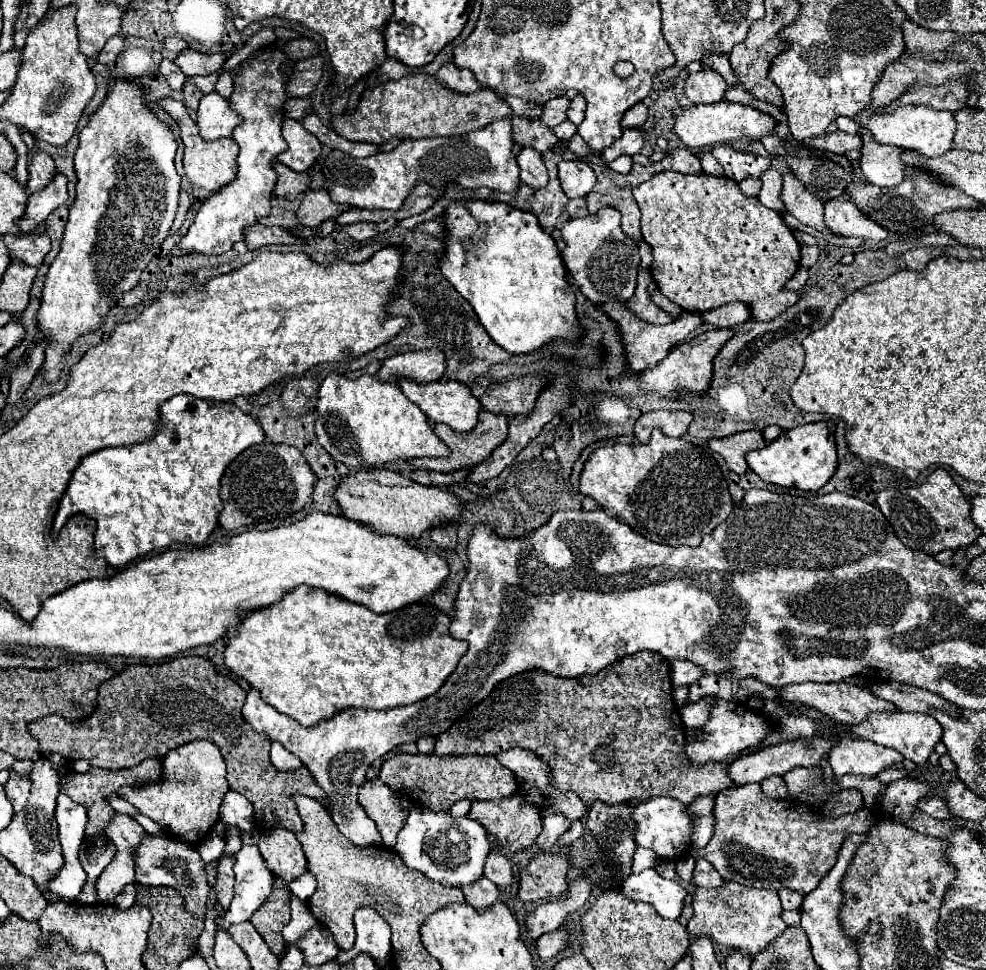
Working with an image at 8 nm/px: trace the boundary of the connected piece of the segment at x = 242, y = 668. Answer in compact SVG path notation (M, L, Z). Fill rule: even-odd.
M301 585L279 603L253 611L237 631L231 629L227 633L225 665L261 691L265 703L293 717L303 727L313 727L349 707L393 709L419 703L437 693L455 671L459 659L467 653L467 641L453 639L449 625L451 617L429 601L409 603L399 611L375 615L359 603Z

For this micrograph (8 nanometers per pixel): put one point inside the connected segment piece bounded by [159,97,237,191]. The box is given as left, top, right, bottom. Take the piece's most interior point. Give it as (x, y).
(209, 164)

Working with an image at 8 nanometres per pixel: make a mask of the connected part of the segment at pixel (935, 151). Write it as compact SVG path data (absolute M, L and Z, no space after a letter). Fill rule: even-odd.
M903 105L893 113L885 115L875 115L869 123L867 129L879 143L887 145L897 145L903 149L913 149L919 151L925 157L937 157L943 155L953 147L953 135L955 135L955 117L953 113L947 111L937 111L931 107L923 105Z

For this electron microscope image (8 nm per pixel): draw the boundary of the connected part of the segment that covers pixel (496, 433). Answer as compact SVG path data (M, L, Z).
M481 411L477 427L469 433L455 433L449 425L435 425L433 431L441 441L447 443L447 447L451 449L451 455L443 457L443 459L415 459L411 463L417 469L431 469L431 471L441 471L441 473L451 473L451 471L457 471L457 469L469 469L469 467L475 467L475 465L483 463L499 447L499 443L503 443L503 439L507 437L507 417Z

